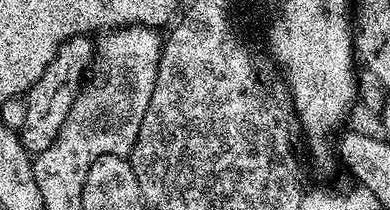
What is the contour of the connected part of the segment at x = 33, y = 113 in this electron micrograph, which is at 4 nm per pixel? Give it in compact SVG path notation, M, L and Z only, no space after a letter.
M74 35L72 39L66 39L59 46L59 51L53 57L53 61L49 61L45 73L41 73L39 80L31 86L31 90L25 96L28 104L21 138L27 151L38 153L53 145L53 141L61 133L61 125L65 125L67 110L75 100L76 88L80 86L79 78L86 73L90 63L92 66L93 43L88 36Z

